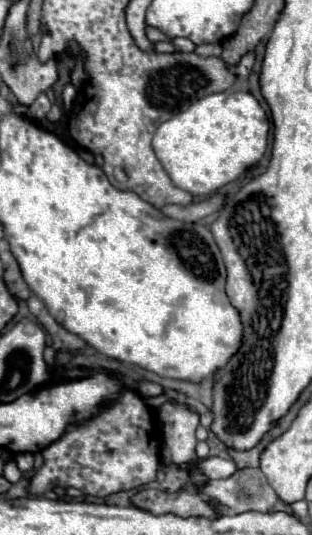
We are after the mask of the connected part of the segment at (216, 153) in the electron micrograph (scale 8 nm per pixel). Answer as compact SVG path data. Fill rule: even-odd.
M223 91L161 123L153 135L153 151L177 187L191 195L211 195L265 155L267 133L269 119L251 93Z

